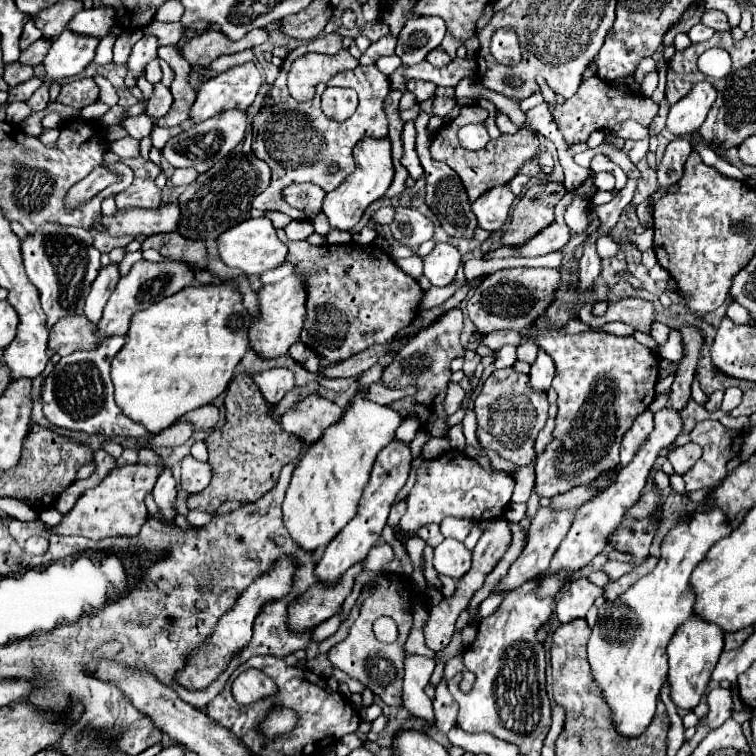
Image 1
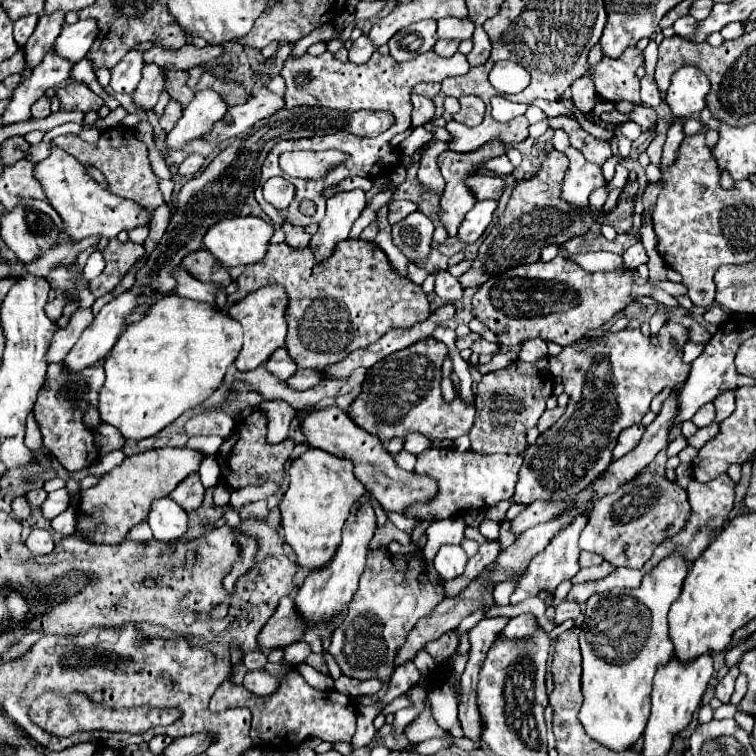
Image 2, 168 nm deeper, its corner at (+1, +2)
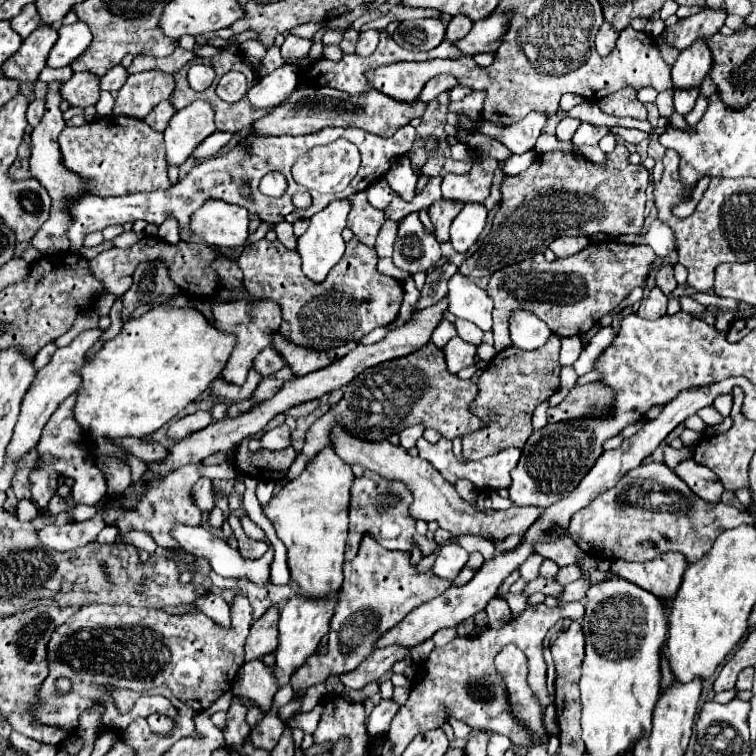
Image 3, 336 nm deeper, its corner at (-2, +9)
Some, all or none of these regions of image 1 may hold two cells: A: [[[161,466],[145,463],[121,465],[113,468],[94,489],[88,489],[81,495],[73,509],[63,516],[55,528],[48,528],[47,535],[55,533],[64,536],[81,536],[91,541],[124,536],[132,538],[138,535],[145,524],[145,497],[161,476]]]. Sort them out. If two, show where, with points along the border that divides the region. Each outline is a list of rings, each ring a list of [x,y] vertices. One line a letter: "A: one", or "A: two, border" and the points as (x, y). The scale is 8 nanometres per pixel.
A: one

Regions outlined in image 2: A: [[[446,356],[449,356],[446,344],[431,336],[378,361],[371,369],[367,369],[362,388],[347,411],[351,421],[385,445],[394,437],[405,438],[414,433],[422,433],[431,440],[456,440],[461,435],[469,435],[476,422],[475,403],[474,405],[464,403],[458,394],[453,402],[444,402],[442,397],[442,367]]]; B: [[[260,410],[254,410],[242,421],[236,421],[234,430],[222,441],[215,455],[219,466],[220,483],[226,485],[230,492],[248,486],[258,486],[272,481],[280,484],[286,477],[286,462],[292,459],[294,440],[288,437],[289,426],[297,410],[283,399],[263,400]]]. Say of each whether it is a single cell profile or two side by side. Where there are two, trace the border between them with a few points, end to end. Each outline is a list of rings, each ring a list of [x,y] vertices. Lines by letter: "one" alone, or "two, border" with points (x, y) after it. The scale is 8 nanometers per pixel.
A: one
B: two, border (260, 409), (266, 419), (267, 441), (269, 443), (279, 443), (288, 437)

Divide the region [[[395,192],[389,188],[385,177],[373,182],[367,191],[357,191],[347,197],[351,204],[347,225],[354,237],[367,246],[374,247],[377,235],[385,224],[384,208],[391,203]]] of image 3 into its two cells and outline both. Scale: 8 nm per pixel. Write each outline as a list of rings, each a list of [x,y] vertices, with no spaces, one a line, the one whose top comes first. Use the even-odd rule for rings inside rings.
[[[385,177],[379,178],[379,181],[373,182],[373,185],[367,188],[366,195],[370,204],[379,210],[384,210],[384,208],[391,203],[393,197],[396,196],[395,192],[387,185]]]
[[[357,191],[346,200],[351,204],[346,227],[351,229],[359,241],[374,247],[377,235],[386,221],[384,210],[379,210],[370,204],[366,191]]]

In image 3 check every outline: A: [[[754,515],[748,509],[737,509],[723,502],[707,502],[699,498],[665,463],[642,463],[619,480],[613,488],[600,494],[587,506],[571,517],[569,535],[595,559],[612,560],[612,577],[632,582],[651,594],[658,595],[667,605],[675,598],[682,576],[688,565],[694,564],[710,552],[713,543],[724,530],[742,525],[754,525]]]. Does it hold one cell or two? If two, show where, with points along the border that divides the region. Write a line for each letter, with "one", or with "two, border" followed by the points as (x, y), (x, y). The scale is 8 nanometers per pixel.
A: two, border (612, 561), (614, 559), (645, 561), (655, 554), (677, 551), (684, 557), (687, 565)

